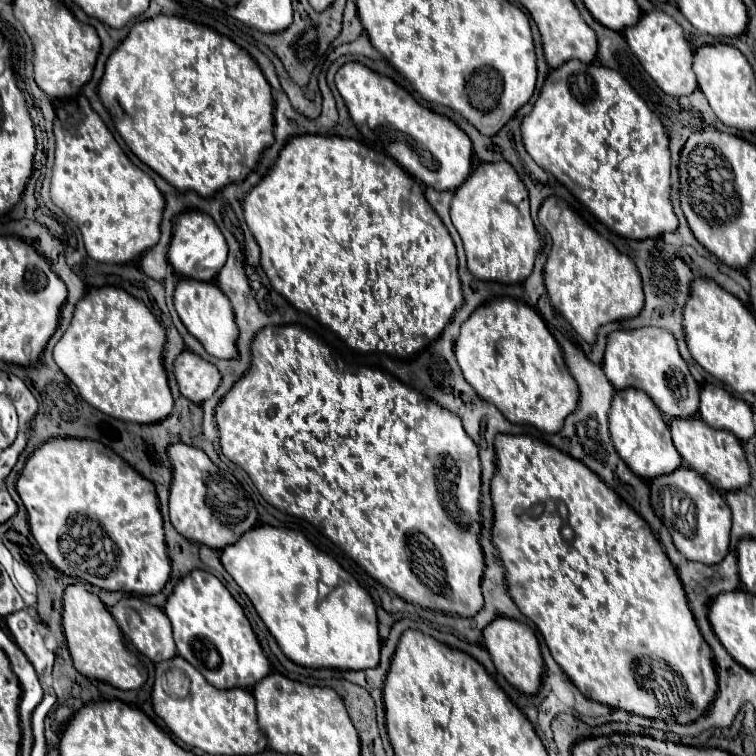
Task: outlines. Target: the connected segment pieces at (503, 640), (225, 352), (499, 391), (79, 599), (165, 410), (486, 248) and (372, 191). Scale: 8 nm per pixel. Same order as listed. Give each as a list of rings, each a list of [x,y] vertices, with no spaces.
[[[497,618],[497,620],[493,620],[493,624],[489,624],[483,630],[483,642],[491,654],[491,660],[497,668],[497,672],[501,672],[511,686],[515,686],[523,694],[537,694],[537,690],[541,686],[543,658],[541,658],[539,642],[527,624],[521,624],[517,620],[509,620],[509,618]]]
[[[183,278],[175,288],[175,310],[185,324],[185,328],[203,344],[203,348],[217,358],[235,358],[237,352],[237,336],[239,328],[235,324],[233,308],[227,296],[211,282],[197,282],[191,278]]]
[[[495,298],[479,306],[461,324],[455,354],[465,380],[483,400],[495,404],[509,422],[533,424],[555,434],[577,408],[577,382],[565,366],[559,344],[549,334],[543,318],[519,300]]]
[[[71,584],[71,586],[65,588],[65,594],[63,594],[63,634],[65,634],[73,664],[83,676],[107,682],[107,684],[111,684],[111,686],[115,686],[119,690],[133,690],[133,688],[139,688],[139,686],[145,684],[145,680],[147,680],[145,664],[125,646],[123,634],[117,628],[117,622],[113,620],[113,616],[105,608],[105,604],[95,594],[87,592],[83,588],[83,584]]]
[[[103,286],[91,288],[77,304],[71,326],[65,330],[61,340],[55,344],[53,358],[69,380],[77,386],[83,400],[93,408],[101,410],[107,416],[137,422],[137,424],[153,424],[165,420],[173,410],[173,396],[167,384],[167,374],[163,368],[163,352],[167,346],[167,332],[151,314],[151,310],[125,290]]]
[[[485,162],[475,168],[465,184],[455,190],[451,220],[463,240],[467,266],[481,280],[495,280],[501,284],[523,282],[545,246],[545,240],[539,236],[529,216],[527,188],[509,162]]]
[[[319,134],[295,136],[281,150],[275,168],[245,196],[243,212],[245,212],[245,220],[249,224],[249,230],[253,232],[257,244],[261,246],[261,264],[265,268],[265,274],[269,276],[269,282],[297,310],[311,314],[315,320],[319,320],[321,324],[331,328],[353,350],[385,352],[385,354],[399,356],[399,358],[411,356],[411,354],[427,348],[431,342],[435,342],[441,336],[443,328],[449,324],[455,310],[459,310],[463,304],[461,282],[459,282],[459,274],[457,274],[455,244],[453,244],[447,228],[441,224],[441,218],[433,212],[433,208],[425,200],[421,184],[417,180],[413,180],[389,156],[379,154],[373,148],[369,148],[357,140],[341,138],[341,136],[319,136]]]

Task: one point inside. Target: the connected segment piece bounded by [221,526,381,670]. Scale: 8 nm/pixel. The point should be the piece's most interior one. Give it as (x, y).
(276, 567)

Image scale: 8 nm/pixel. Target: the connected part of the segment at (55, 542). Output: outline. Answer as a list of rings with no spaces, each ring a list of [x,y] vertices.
[[[79,438],[47,440],[25,462],[17,480],[17,492],[27,508],[29,528],[41,552],[63,574],[87,580],[103,590],[121,590],[141,596],[157,594],[167,584],[171,560],[167,556],[155,486],[111,450],[107,454],[107,446],[101,442]]]

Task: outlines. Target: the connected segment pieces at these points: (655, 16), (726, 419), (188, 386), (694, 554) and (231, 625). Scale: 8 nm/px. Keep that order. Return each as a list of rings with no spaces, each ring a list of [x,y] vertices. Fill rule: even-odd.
[[[653,10],[645,14],[635,26],[625,28],[625,40],[631,48],[631,52],[639,58],[641,66],[647,70],[647,74],[655,80],[655,84],[671,96],[689,96],[697,90],[695,72],[691,68],[693,64],[693,50],[689,48],[689,42],[683,36],[681,26],[667,16],[665,12]]]
[[[705,384],[701,388],[699,416],[705,424],[729,430],[743,442],[755,434],[753,412],[749,404],[745,404],[743,400],[735,398],[733,394],[715,384]]]
[[[183,350],[177,356],[175,376],[181,394],[195,404],[209,400],[221,384],[221,374],[217,366],[193,354],[191,350]]]
[[[677,468],[673,474],[665,476],[663,482],[673,484],[681,492],[689,494],[693,504],[695,504],[695,510],[697,510],[695,534],[691,538],[673,536],[673,542],[679,548],[679,552],[683,556],[687,556],[689,560],[695,560],[695,562],[701,562],[701,564],[719,564],[727,556],[727,550],[729,550],[729,530],[731,530],[731,512],[729,512],[729,506],[723,500],[723,496],[705,478],[701,478],[691,468]]]
[[[193,570],[179,580],[165,604],[165,614],[173,624],[179,656],[193,664],[209,684],[217,688],[251,690],[271,672],[271,662],[263,654],[243,608],[211,572]]]

